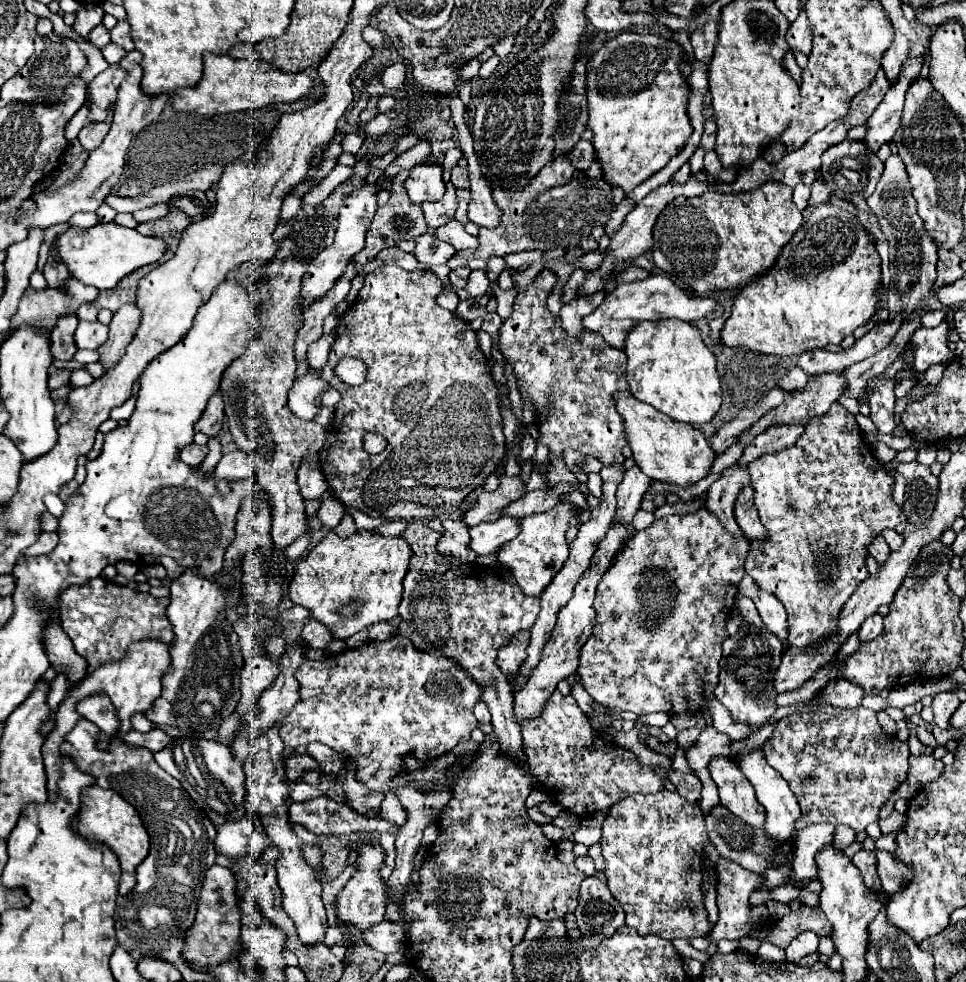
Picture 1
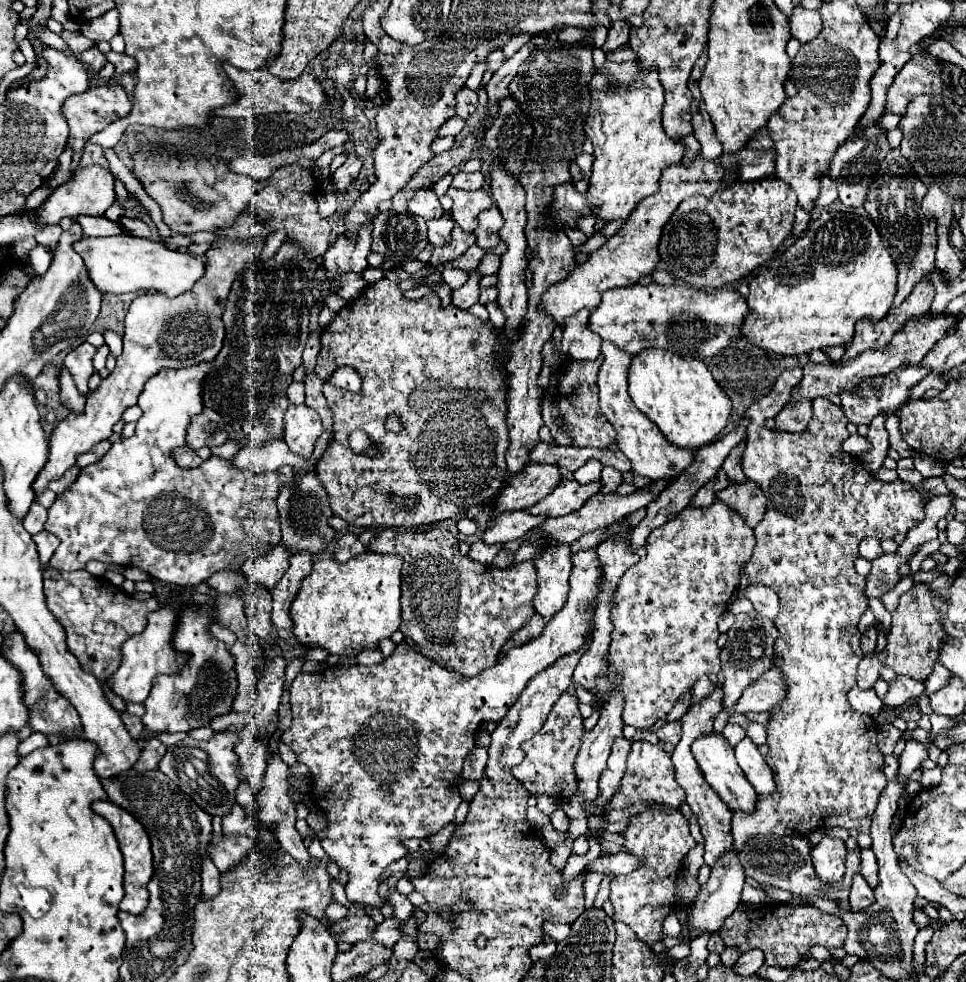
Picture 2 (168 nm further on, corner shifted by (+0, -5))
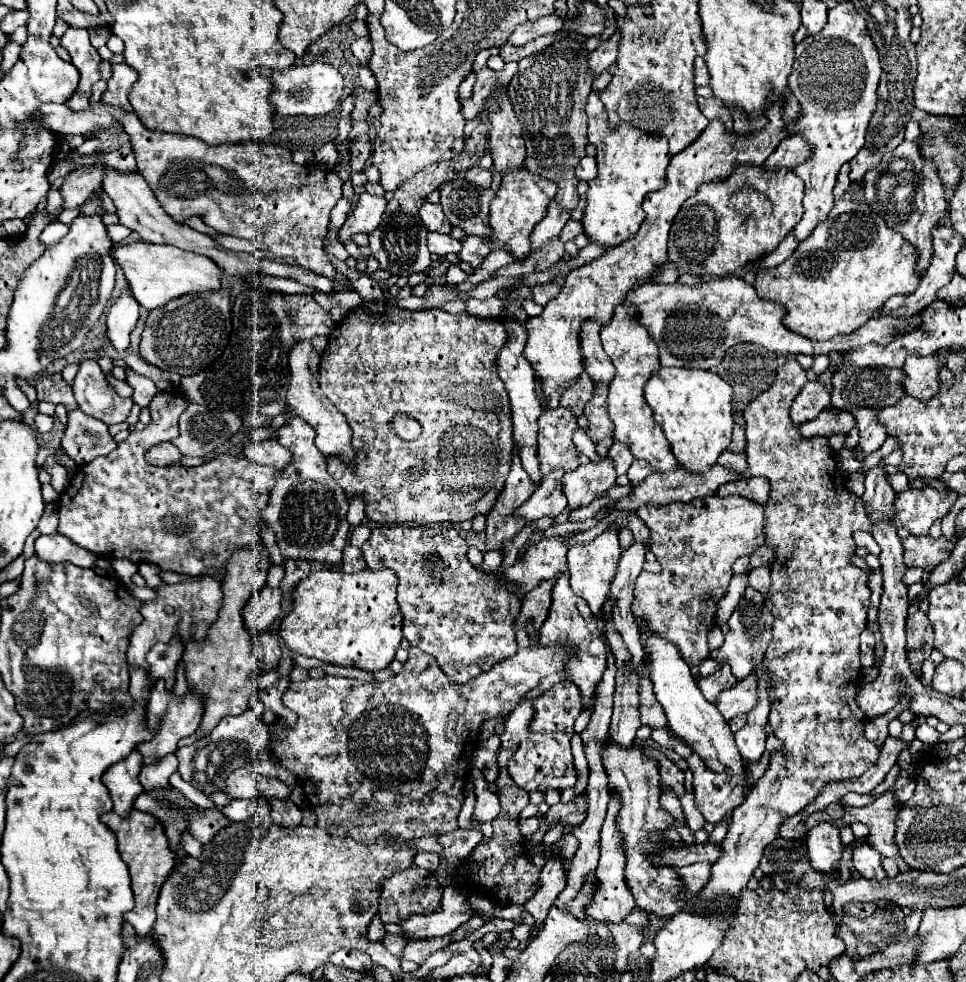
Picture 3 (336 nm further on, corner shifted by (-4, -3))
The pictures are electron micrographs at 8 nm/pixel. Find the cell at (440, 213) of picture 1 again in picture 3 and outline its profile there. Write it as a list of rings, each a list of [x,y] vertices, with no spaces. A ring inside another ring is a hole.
[[[427,233],[427,249],[433,255],[445,257],[449,253],[461,251],[461,243],[455,241],[451,235],[441,235],[441,233]]]

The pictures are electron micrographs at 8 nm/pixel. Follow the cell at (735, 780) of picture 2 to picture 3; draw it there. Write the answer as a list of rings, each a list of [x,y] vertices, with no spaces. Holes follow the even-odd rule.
[[[647,627],[639,635],[641,635],[643,651],[645,651],[643,663],[649,667],[649,679],[653,683],[653,693],[655,693],[657,701],[661,703],[661,707],[665,709],[669,729],[673,729],[697,755],[701,755],[701,759],[705,759],[705,763],[711,767],[711,771],[715,771],[715,773],[725,771],[725,773],[733,773],[733,775],[743,773],[745,767],[743,767],[741,755],[733,743],[733,733],[731,733],[727,721],[721,717],[717,707],[701,695],[697,681],[691,675],[689,665],[681,657],[681,651],[667,639],[649,631]]]

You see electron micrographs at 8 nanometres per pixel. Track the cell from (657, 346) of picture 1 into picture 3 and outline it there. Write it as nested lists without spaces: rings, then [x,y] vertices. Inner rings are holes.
[[[661,367],[645,385],[645,399],[655,411],[655,421],[661,425],[677,463],[691,473],[705,473],[713,467],[719,455],[729,447],[733,431],[733,389],[719,375],[703,369]]]

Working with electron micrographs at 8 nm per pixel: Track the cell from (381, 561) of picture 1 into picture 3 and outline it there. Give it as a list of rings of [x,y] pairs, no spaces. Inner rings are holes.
[[[327,569],[309,573],[301,583],[297,583],[293,591],[293,603],[291,603],[293,609],[281,621],[279,635],[285,647],[297,655],[315,657],[331,665],[357,667],[371,673],[381,671],[389,667],[389,663],[395,659],[395,651],[399,649],[399,643],[403,639],[401,633],[403,619],[395,601],[395,589],[397,589],[397,575],[389,569],[381,569],[381,571],[363,569],[353,575],[347,575],[343,571],[327,571]]]

